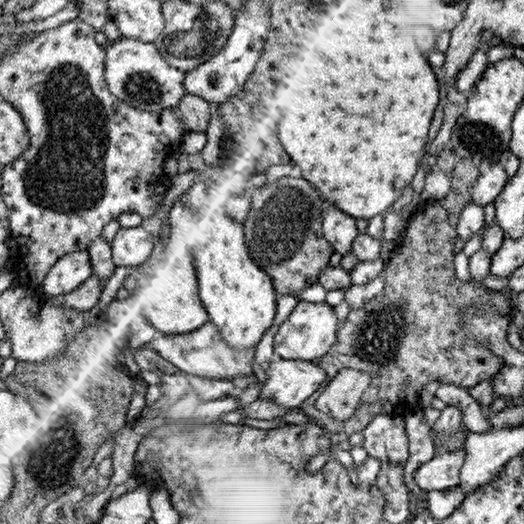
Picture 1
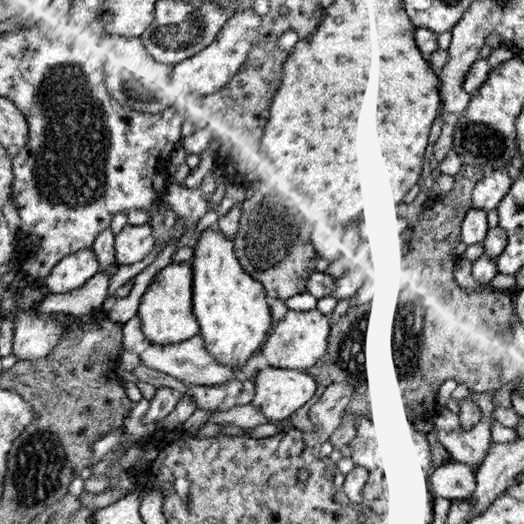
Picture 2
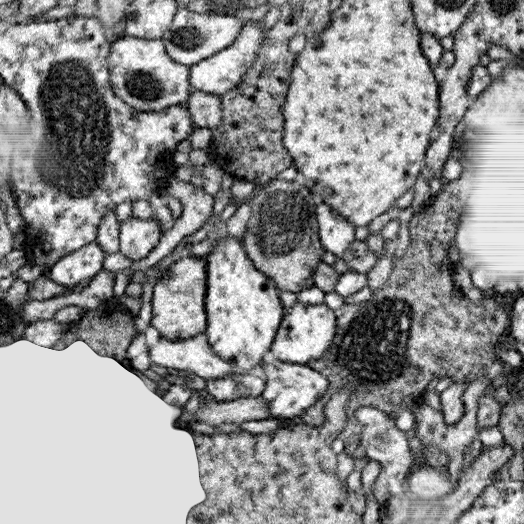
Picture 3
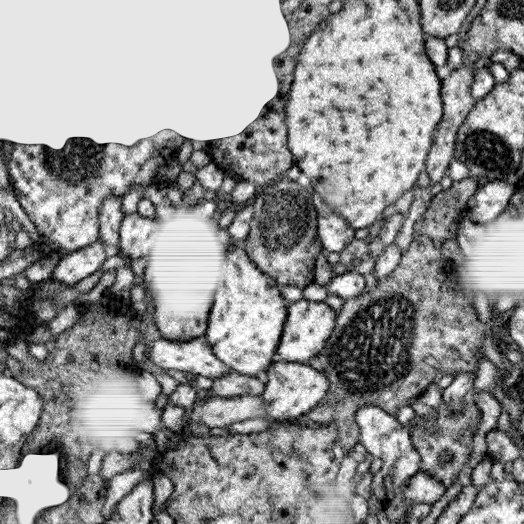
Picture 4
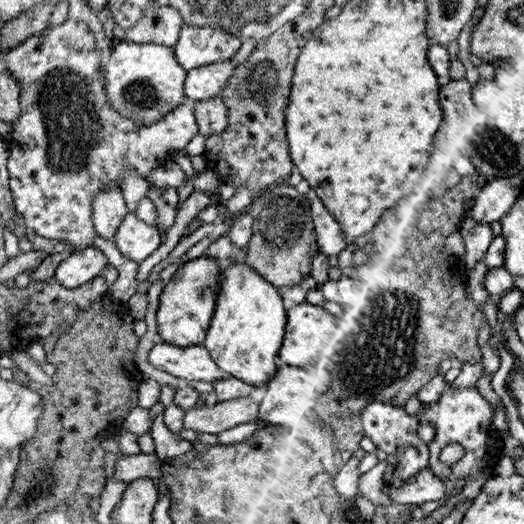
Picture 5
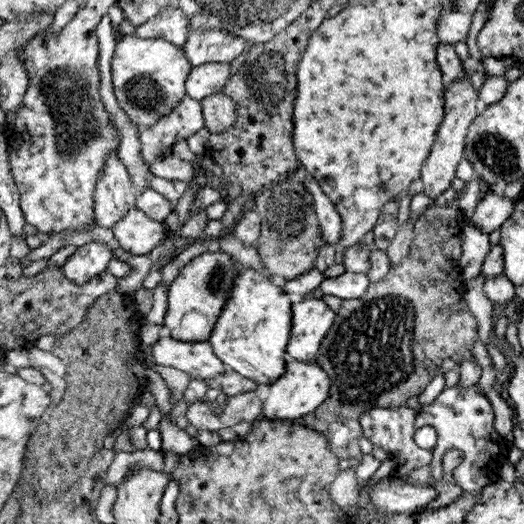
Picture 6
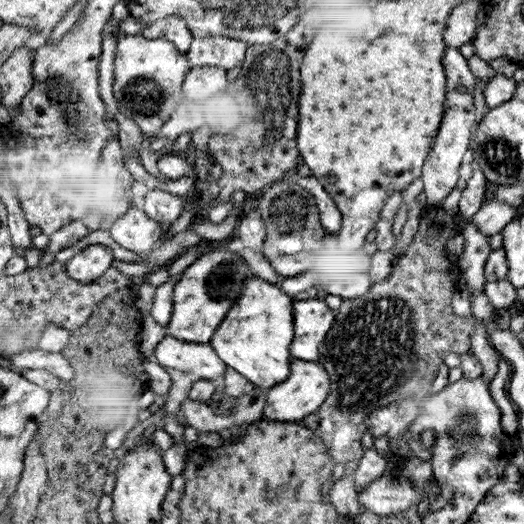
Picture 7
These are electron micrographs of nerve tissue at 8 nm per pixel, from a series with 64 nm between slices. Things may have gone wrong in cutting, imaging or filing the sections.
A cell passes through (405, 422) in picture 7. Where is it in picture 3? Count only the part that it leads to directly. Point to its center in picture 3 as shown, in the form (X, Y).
(382, 441)

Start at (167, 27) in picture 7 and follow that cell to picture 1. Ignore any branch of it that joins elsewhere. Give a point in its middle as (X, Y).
(138, 16)

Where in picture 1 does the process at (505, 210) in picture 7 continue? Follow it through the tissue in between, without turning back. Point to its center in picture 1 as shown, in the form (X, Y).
(488, 187)

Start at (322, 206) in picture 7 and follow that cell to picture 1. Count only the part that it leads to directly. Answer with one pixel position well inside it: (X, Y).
(342, 230)

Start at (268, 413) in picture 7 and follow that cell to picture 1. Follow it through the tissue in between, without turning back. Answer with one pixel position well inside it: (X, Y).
(291, 383)

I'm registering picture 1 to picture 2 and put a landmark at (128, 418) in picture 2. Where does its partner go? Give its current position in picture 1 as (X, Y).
(139, 409)

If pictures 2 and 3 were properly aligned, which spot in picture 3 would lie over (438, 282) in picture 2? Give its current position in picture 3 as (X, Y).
(434, 285)

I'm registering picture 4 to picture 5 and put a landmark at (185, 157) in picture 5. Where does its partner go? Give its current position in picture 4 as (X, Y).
(188, 152)

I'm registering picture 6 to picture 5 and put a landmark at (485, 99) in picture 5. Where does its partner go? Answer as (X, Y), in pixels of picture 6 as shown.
(485, 92)

